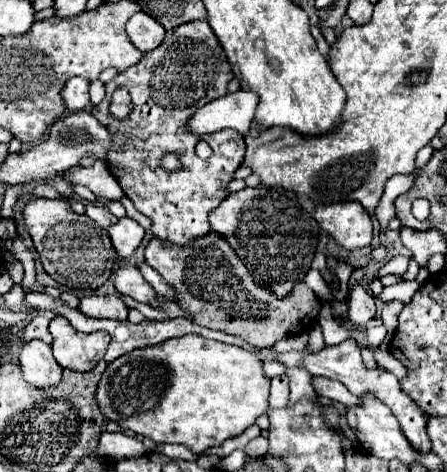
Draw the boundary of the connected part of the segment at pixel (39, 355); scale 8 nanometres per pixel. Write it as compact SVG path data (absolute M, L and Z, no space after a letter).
M32 339L20 349L20 365L24 379L38 387L56 385L62 377L62 367L52 355L52 347L44 341Z

